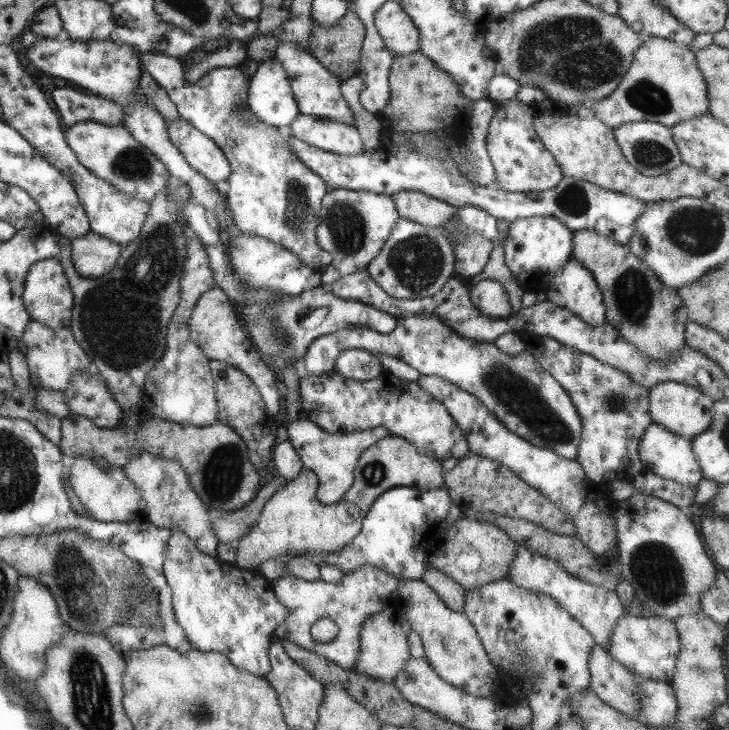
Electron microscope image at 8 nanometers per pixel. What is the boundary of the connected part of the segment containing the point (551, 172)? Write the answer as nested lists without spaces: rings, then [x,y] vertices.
[[[516,99],[495,102],[495,114],[489,124],[487,151],[495,166],[495,180],[490,184],[511,193],[530,193],[554,188],[562,179],[563,172],[554,155],[545,147],[534,128],[536,110]]]

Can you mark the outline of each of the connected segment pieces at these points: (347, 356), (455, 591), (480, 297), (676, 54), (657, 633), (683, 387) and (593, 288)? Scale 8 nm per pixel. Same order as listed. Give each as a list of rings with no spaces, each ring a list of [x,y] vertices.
[[[361,348],[342,352],[334,368],[344,378],[362,381],[378,378],[384,372],[380,360]]]
[[[427,567],[421,581],[425,582],[450,610],[463,612],[466,592],[452,578],[434,567]]]
[[[482,279],[469,290],[471,302],[484,315],[494,319],[507,319],[512,316],[508,294],[502,284]]]
[[[647,36],[636,49],[633,62],[629,66],[628,72],[622,77],[620,84],[608,97],[593,102],[590,107],[606,126],[613,129],[627,122],[638,121],[659,122],[668,128],[672,128],[678,122],[709,114],[709,98],[705,78],[698,68],[697,58],[691,48],[678,46],[667,38]]]
[[[624,613],[616,621],[607,642],[607,653],[635,675],[648,680],[671,682],[679,657],[680,641],[675,621],[658,616],[640,617]]]
[[[659,382],[649,389],[649,411],[652,420],[662,425],[666,430],[679,434],[686,439],[693,439],[696,435],[708,430],[713,417],[712,398],[705,396],[700,388],[684,384],[683,382]]]
[[[570,258],[548,287],[546,298],[554,305],[569,310],[590,326],[607,323],[607,306],[596,279],[574,258]]]

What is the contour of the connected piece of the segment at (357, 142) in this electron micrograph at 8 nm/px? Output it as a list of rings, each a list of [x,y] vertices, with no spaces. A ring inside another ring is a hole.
[[[300,113],[290,127],[296,138],[326,152],[356,156],[365,151],[362,137],[355,125]]]

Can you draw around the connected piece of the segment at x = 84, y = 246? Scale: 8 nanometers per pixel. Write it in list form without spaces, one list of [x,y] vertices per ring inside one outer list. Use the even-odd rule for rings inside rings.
[[[90,232],[71,240],[72,265],[82,278],[100,278],[116,266],[122,250],[118,243]]]

